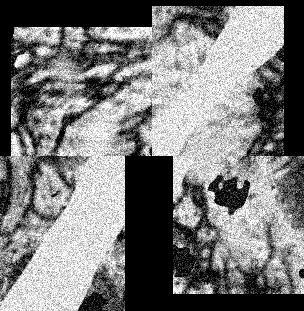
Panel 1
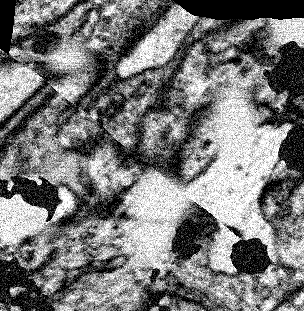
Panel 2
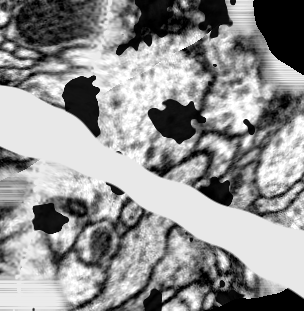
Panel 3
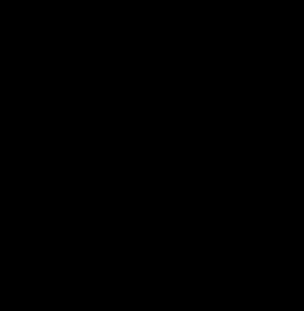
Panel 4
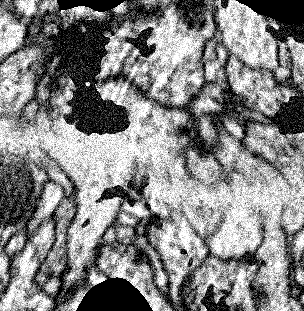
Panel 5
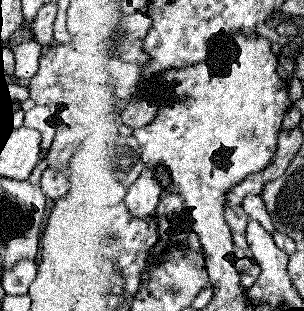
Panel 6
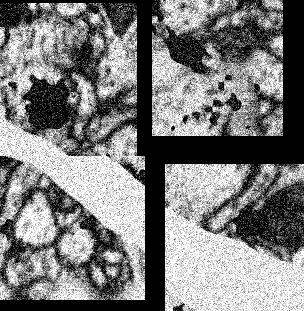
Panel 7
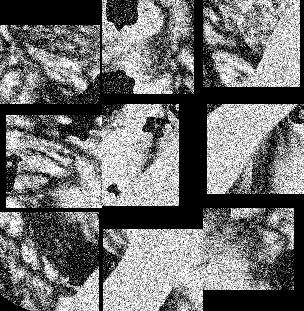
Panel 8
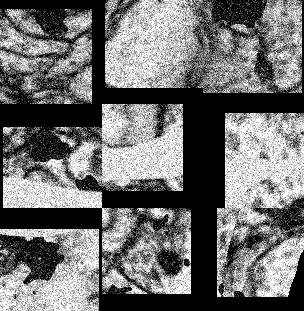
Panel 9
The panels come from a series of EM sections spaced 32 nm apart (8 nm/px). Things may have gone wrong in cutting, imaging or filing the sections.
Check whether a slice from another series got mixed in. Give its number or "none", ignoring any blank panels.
2

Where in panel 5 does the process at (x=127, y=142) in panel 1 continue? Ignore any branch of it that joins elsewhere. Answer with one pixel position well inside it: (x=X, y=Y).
(x=200, y=164)

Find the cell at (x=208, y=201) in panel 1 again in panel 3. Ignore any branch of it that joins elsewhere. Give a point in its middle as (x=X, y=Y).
(x=131, y=109)

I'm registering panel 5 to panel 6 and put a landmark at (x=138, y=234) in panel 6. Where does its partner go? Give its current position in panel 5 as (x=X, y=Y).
(x=169, y=240)

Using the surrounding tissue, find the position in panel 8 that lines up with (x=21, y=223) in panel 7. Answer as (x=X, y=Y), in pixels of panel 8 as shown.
(x=147, y=4)

